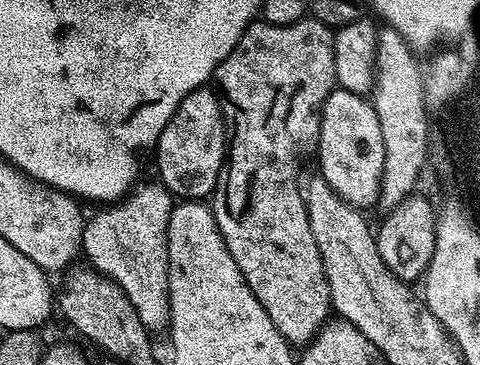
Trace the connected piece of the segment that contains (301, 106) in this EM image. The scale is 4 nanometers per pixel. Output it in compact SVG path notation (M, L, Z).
M309 17L287 27L255 21L242 34L236 49L215 69L212 83L222 105L228 140L226 160L212 196L214 220L228 253L248 281L248 289L264 305L264 313L272 317L272 325L287 343L305 345L322 330L332 311L320 249L316 249L316 237L312 237L304 187L298 184L298 178L302 162L318 150L324 101L336 89L334 31Z

